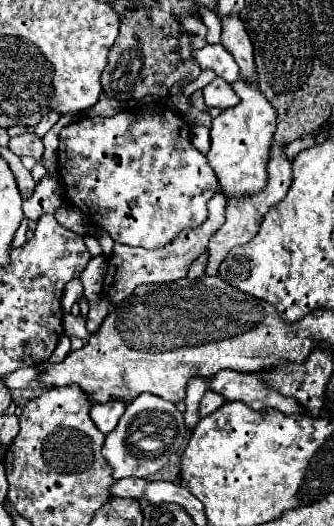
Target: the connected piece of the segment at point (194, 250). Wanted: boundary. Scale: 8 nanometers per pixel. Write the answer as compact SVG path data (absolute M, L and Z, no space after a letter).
M215 192L215 196L207 204L209 206L209 218L199 228L193 228L189 232L179 234L165 248L145 250L145 248L131 248L131 246L125 246L125 244L115 244L115 252L109 258L109 268L107 268L107 276L105 276L105 282L103 282L103 292L109 296L111 304L117 304L117 302L125 300L127 296L131 296L131 292L139 284L161 284L161 282L171 282L171 280L185 278L187 272L189 272L189 266L201 254L207 252L207 244L209 244L211 236L225 222L225 204L227 204L227 196L223 196L223 192Z

